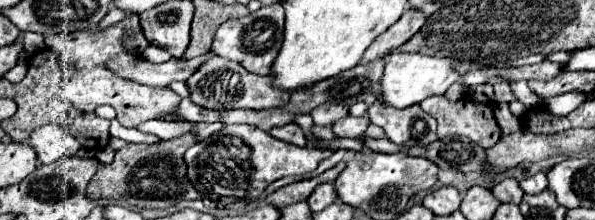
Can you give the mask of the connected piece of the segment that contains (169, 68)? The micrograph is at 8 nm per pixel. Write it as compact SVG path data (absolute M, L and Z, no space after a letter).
M123 53L123 55L113 57L107 63L107 67L123 79L139 81L149 87L165 87L173 81L187 81L187 77L191 77L191 73L195 73L195 69L199 69L199 65L203 65L203 61L211 59L211 55L215 55L215 53L199 55L195 59L175 59L173 57L165 63L155 65L149 61L133 61L131 55Z

